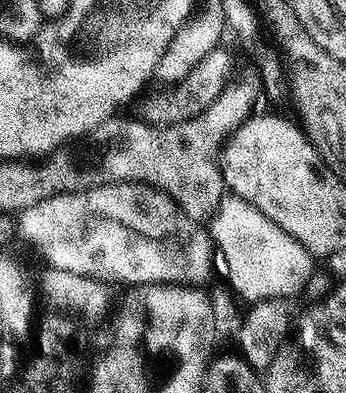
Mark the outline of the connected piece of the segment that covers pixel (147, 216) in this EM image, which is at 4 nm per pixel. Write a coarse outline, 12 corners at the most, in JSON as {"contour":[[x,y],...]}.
{"contour":[[138,182],[53,195],[17,234],[53,270],[203,284],[213,243]]}

